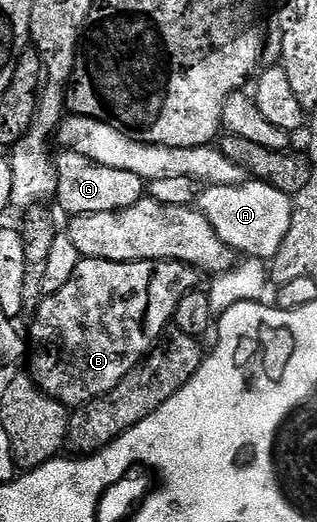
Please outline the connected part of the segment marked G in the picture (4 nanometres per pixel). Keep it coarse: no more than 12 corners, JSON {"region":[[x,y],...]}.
{"region":[[68,149],[56,156],[55,203],[70,216],[146,198],[135,173]]}

